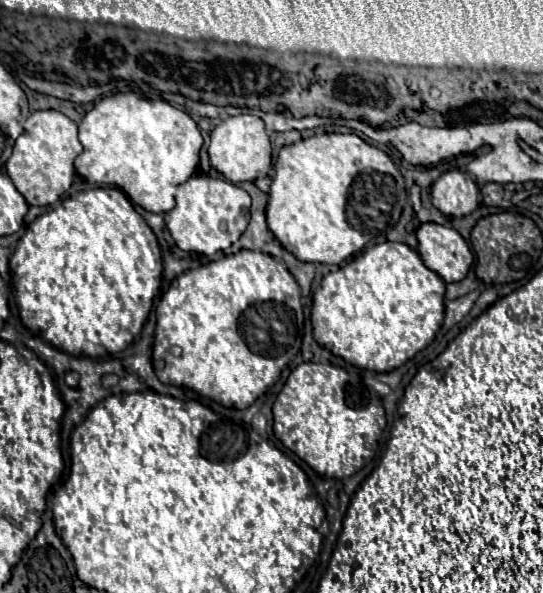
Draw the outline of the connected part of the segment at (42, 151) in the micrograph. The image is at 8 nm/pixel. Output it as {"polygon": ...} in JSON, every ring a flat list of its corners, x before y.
{"polygon":[[39,110,29,114,23,122,23,130,7,160,7,174,29,206,55,204,71,188,75,178,73,160,83,152,77,124,57,110]]}

